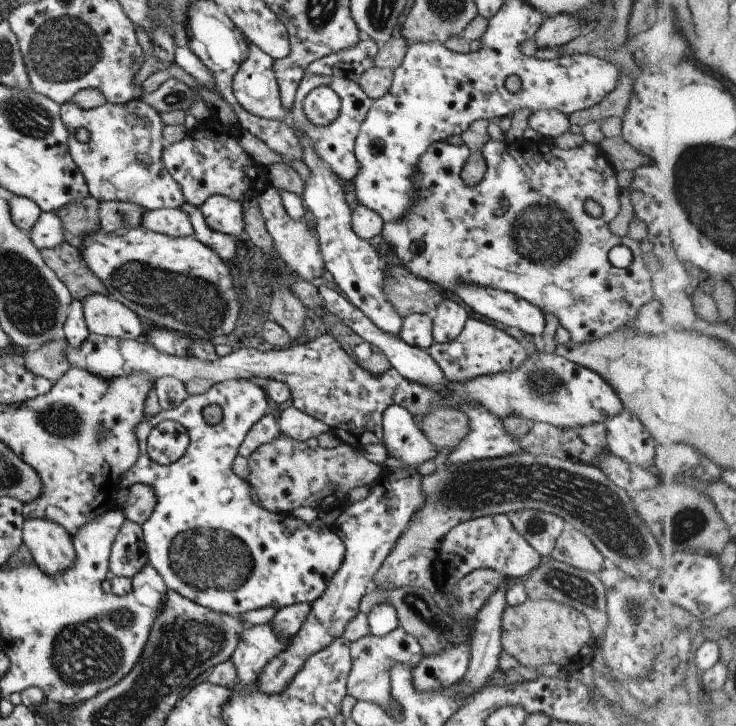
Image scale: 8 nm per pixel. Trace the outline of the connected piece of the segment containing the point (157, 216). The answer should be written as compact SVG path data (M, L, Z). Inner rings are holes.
M159 208L147 210L141 218L141 224L148 230L170 235L171 237L187 237L194 234L188 213L182 208Z

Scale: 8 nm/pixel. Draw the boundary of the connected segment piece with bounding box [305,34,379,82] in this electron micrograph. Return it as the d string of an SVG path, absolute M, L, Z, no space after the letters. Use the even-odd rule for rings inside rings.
M361 34L360 38L361 41L354 48L312 61L306 67L305 74L344 77L358 82L361 74L375 66L379 51L379 46L370 37Z

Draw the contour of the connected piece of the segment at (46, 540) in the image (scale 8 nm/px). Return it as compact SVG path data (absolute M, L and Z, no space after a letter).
M25 519L23 542L31 550L35 564L49 577L61 575L77 562L70 534L55 522Z

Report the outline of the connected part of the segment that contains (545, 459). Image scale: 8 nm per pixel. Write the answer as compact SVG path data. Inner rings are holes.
M514 453L503 457L482 459L468 463L441 465L432 474L421 478L421 489L425 494L423 505L412 515L406 530L384 559L373 576L372 587L390 591L404 586L424 587L432 596L438 592L434 576L434 559L446 533L469 518L507 515L522 509L536 509L555 514L565 520L566 525L582 531L606 560L611 560L626 574L637 579L653 582L666 566L667 553L644 524L635 509L632 496L614 484L594 464L574 463L561 455Z

